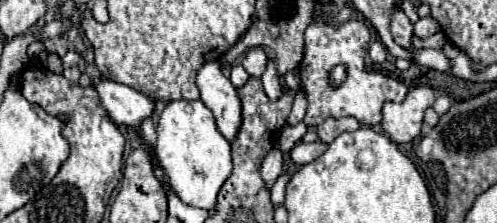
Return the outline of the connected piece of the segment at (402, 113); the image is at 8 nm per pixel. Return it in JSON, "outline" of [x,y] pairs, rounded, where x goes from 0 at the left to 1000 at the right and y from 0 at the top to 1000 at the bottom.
{"outline":[[[849,386],[821,413],[805,466],[777,457],[769,484],[769,574],[801,646],[829,637],[849,592],[853,502],[877,457],[869,395]]]}

